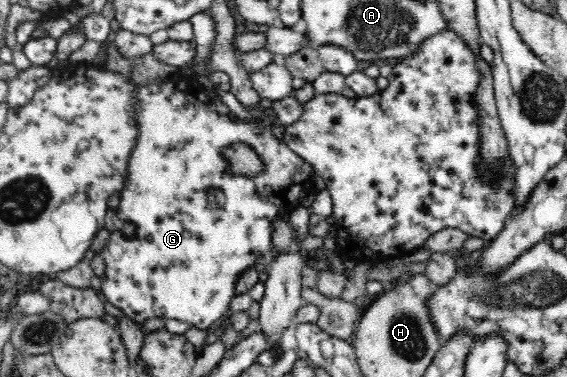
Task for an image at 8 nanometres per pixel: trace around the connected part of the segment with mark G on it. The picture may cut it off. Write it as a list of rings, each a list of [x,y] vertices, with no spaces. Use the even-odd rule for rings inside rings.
[[[170,79],[163,81],[163,83],[151,83],[151,85],[139,86],[133,104],[135,108],[135,120],[137,120],[137,131],[138,136],[133,146],[129,158],[129,165],[127,166],[127,185],[123,187],[121,191],[121,197],[119,203],[119,211],[116,215],[121,221],[127,221],[135,227],[135,233],[133,235],[125,235],[121,230],[115,230],[110,232],[109,239],[105,244],[105,247],[101,251],[105,262],[105,270],[101,279],[101,292],[104,298],[107,297],[115,307],[122,310],[125,316],[131,318],[134,322],[138,322],[143,325],[147,319],[151,317],[162,317],[166,319],[179,319],[183,323],[189,324],[192,328],[207,330],[211,325],[214,324],[229,308],[229,303],[235,294],[235,284],[239,275],[249,267],[254,267],[255,261],[269,249],[272,244],[272,233],[271,225],[275,221],[275,203],[277,199],[281,201],[281,195],[289,189],[289,185],[295,182],[295,187],[299,187],[299,193],[295,195],[295,199],[299,195],[303,195],[305,189],[312,187],[313,180],[312,176],[315,171],[311,164],[307,163],[302,157],[299,157],[293,150],[288,148],[288,145],[277,139],[272,133],[272,127],[274,124],[281,124],[288,126],[289,124],[296,123],[302,115],[303,104],[299,103],[295,99],[295,96],[285,97],[277,101],[273,101],[273,105],[270,108],[275,112],[277,116],[277,122],[262,126],[260,123],[264,121],[265,115],[262,115],[260,119],[253,119],[251,123],[244,123],[241,119],[233,119],[233,115],[221,115],[221,111],[215,111],[213,107],[205,107],[205,103],[193,101],[191,105],[191,99],[193,94],[190,90],[181,91],[179,87]],[[233,143],[247,143],[250,148],[255,151],[259,156],[264,170],[256,173],[255,177],[249,177],[248,175],[235,174],[231,172],[229,168],[229,162],[227,158],[223,156],[223,150],[227,149],[229,145]]]

